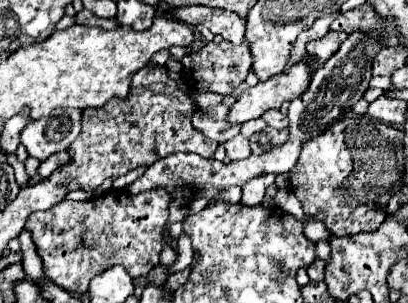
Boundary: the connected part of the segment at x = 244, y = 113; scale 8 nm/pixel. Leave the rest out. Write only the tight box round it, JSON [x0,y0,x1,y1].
[226,61,310,125]

